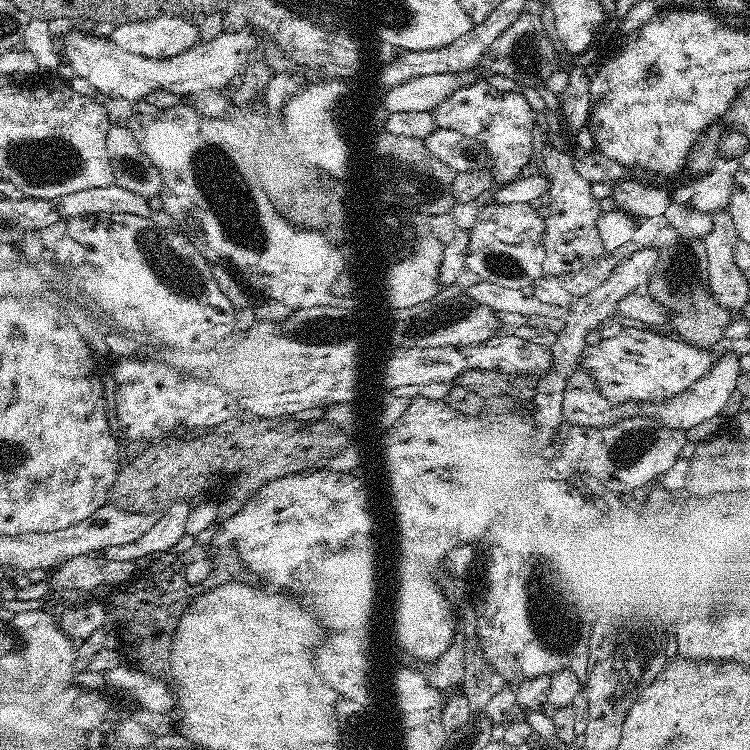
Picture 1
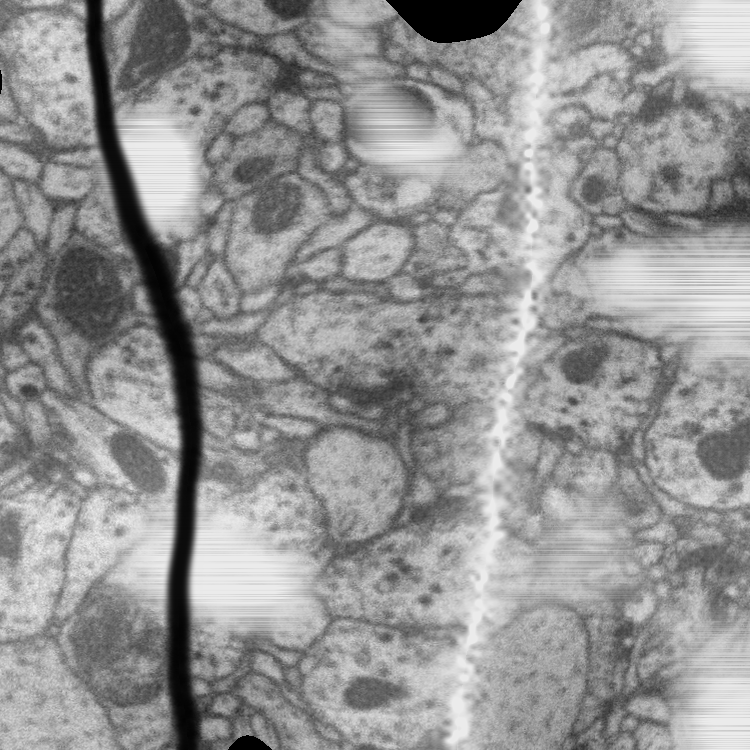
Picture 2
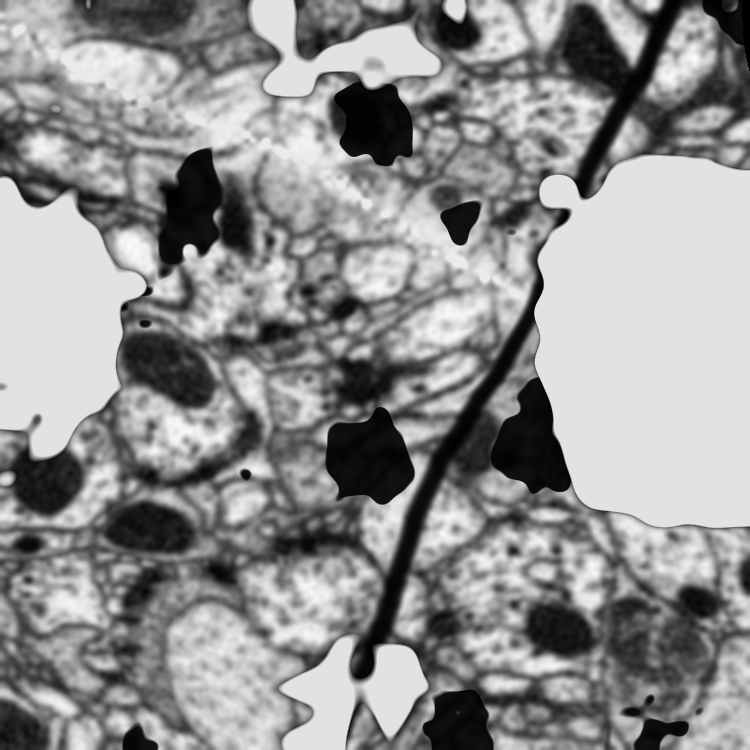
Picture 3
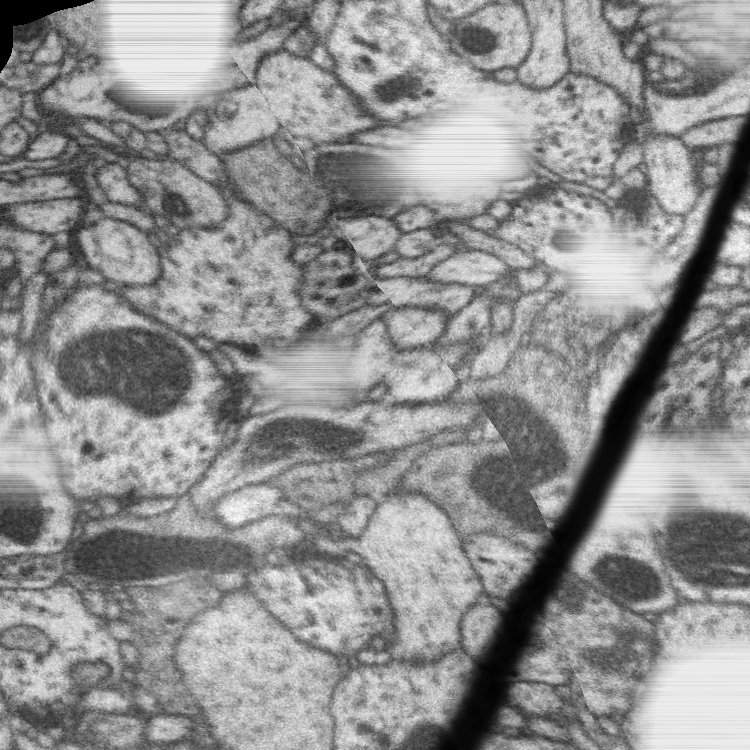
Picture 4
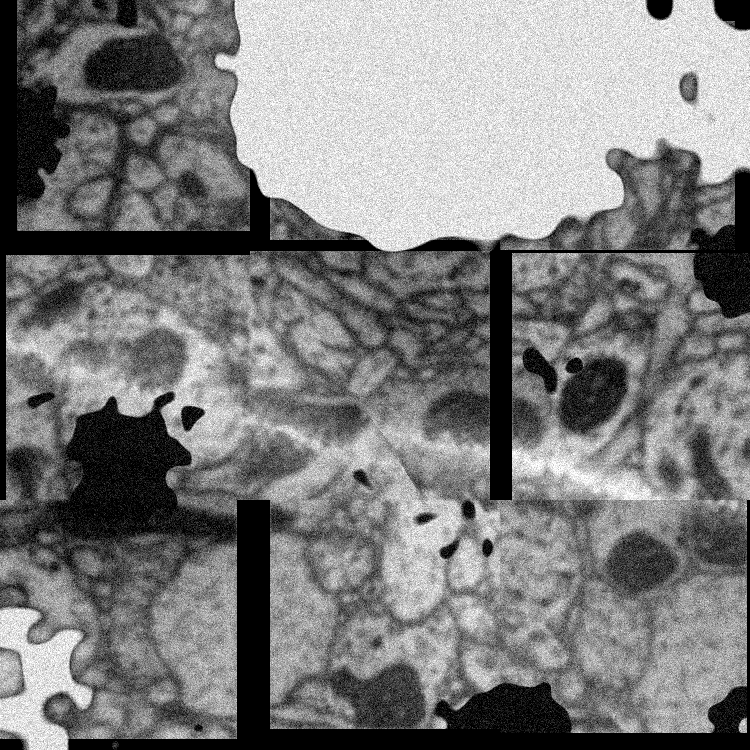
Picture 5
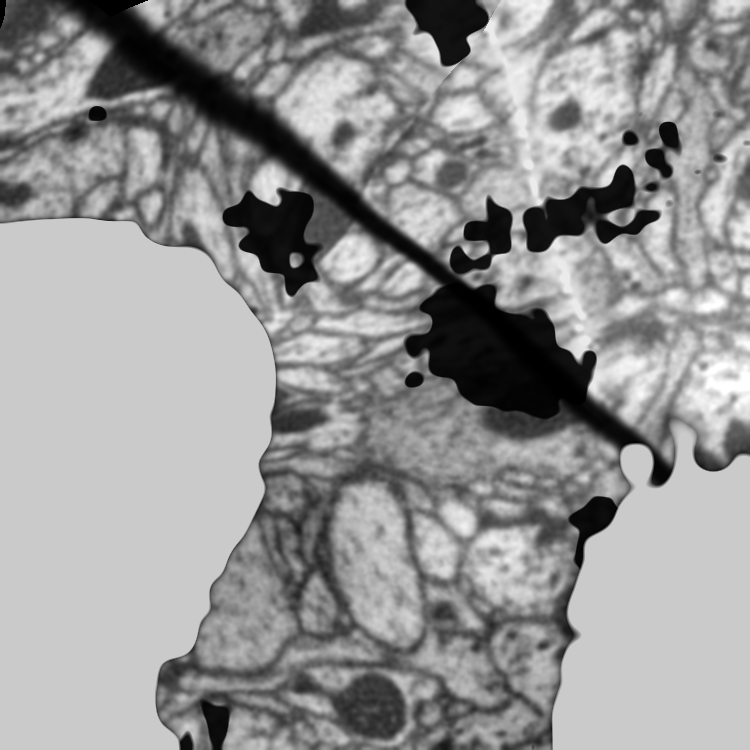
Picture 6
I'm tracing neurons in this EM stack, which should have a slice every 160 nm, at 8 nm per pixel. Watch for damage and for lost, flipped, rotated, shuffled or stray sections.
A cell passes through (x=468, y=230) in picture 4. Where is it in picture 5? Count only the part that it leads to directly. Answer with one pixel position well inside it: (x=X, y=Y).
(x=482, y=306)

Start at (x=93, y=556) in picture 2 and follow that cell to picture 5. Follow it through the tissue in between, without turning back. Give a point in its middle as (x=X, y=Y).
(x=633, y=513)

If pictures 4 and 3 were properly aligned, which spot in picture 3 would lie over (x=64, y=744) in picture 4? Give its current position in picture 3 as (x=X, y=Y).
(x=56, y=700)

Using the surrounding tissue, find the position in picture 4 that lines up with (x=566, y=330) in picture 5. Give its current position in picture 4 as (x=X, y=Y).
(x=604, y=330)

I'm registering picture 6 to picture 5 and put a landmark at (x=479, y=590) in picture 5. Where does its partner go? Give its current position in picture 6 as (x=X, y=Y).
(x=466, y=598)

